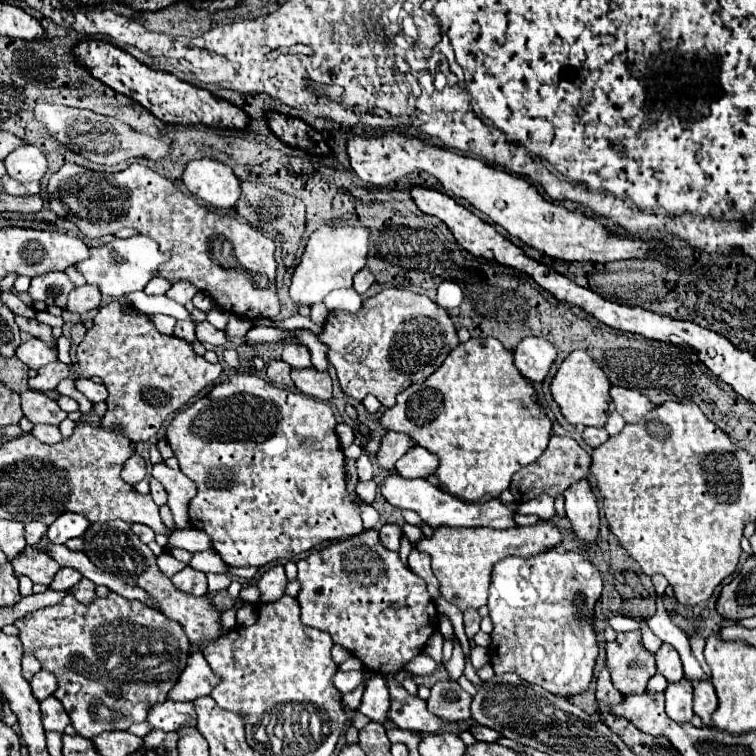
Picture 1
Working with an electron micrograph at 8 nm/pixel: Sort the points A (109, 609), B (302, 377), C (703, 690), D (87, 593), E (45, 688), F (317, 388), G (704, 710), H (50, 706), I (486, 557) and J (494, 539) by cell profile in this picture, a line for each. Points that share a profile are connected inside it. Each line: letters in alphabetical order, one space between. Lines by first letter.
A
B F
C G
D
E
H
I J

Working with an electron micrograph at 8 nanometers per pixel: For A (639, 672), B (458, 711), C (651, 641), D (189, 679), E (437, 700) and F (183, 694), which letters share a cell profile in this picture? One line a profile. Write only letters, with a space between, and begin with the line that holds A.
A
B E
C
D F

